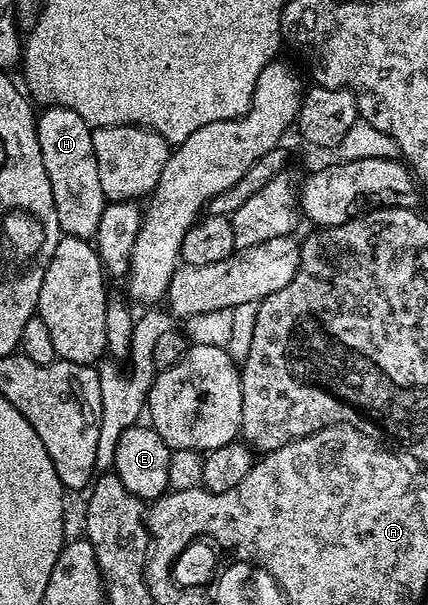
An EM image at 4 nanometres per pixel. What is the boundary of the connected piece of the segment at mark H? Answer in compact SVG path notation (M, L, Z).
M62 105L42 108L36 114L36 119L39 151L43 151L43 167L47 171L47 179L51 179L51 199L55 199L56 228L62 229L60 232L66 237L96 238L99 219L107 202L103 195L103 186L99 183L99 163L95 163L93 129L73 109Z

